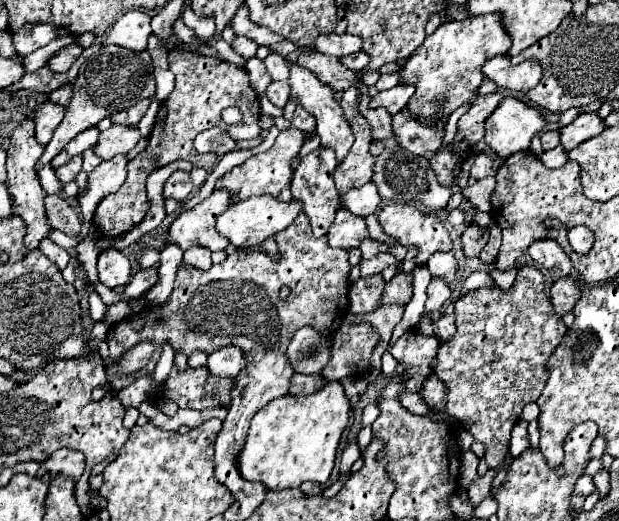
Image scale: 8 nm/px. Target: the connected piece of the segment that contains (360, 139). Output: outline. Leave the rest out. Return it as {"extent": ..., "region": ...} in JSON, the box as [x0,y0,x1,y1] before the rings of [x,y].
{"extent":[334,86,374,194],"region":[[[352,86],[350,90],[344,92],[340,106],[344,112],[344,118],[348,120],[352,134],[354,134],[354,144],[348,152],[348,156],[338,164],[334,172],[336,188],[340,194],[348,192],[350,188],[360,188],[368,182],[372,182],[374,176],[374,156],[370,154],[372,146],[372,130],[366,118],[358,112],[358,88]]]}

